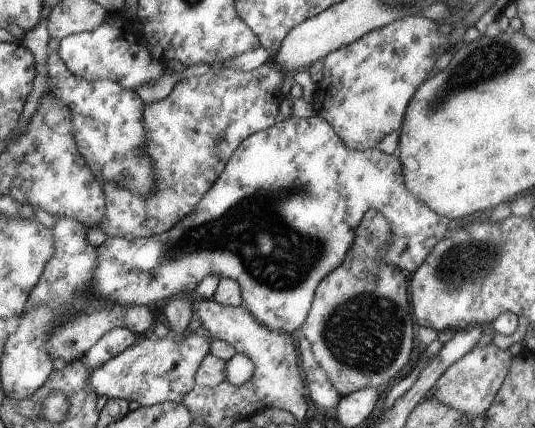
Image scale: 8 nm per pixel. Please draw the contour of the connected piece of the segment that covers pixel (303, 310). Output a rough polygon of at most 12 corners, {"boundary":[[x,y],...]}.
{"boundary":[[315,113],[250,135],[177,226],[105,236],[92,298],[202,278],[295,333],[366,211],[413,273],[457,223]]}

